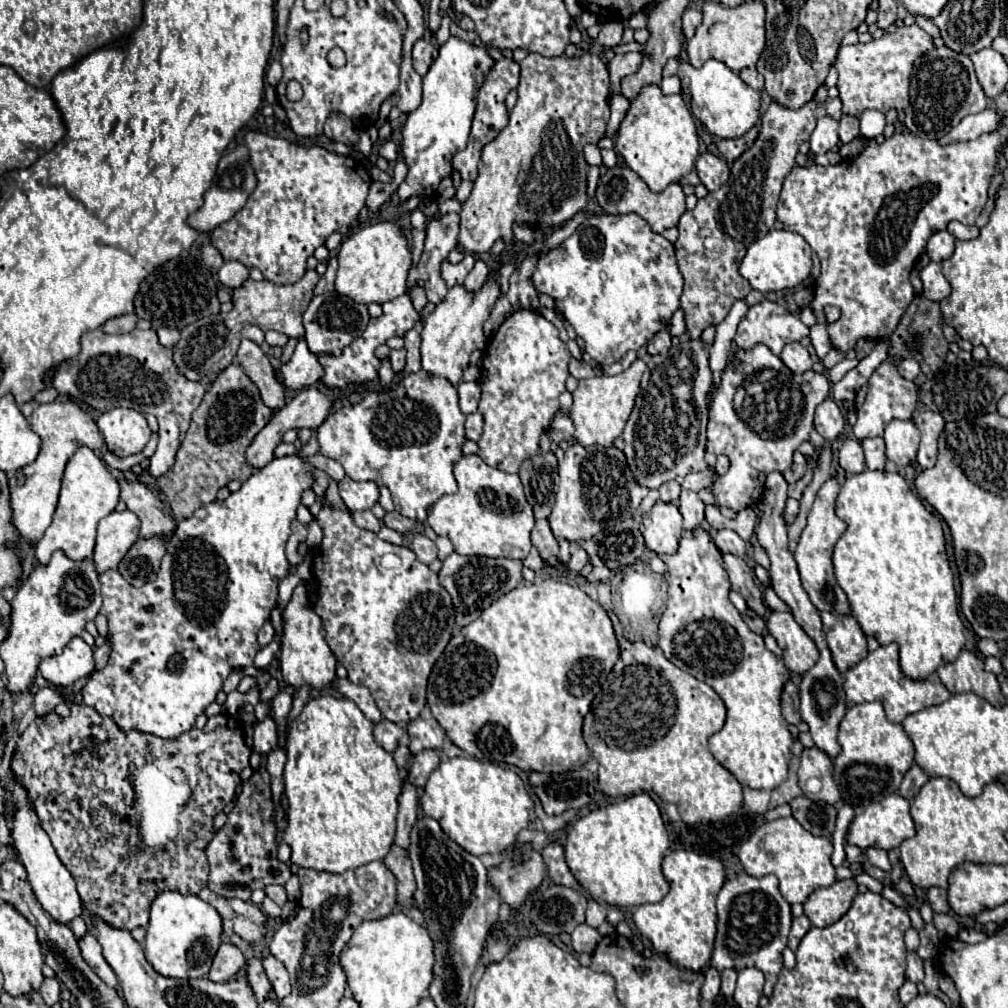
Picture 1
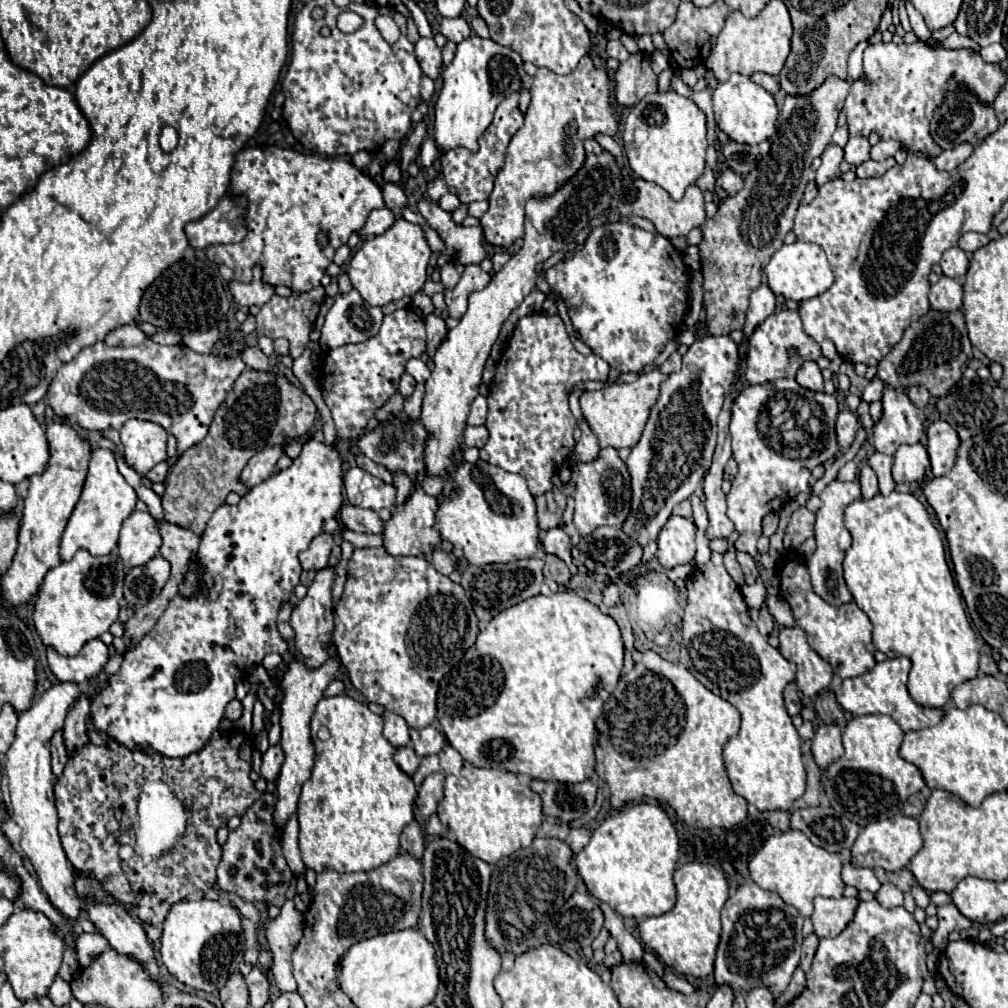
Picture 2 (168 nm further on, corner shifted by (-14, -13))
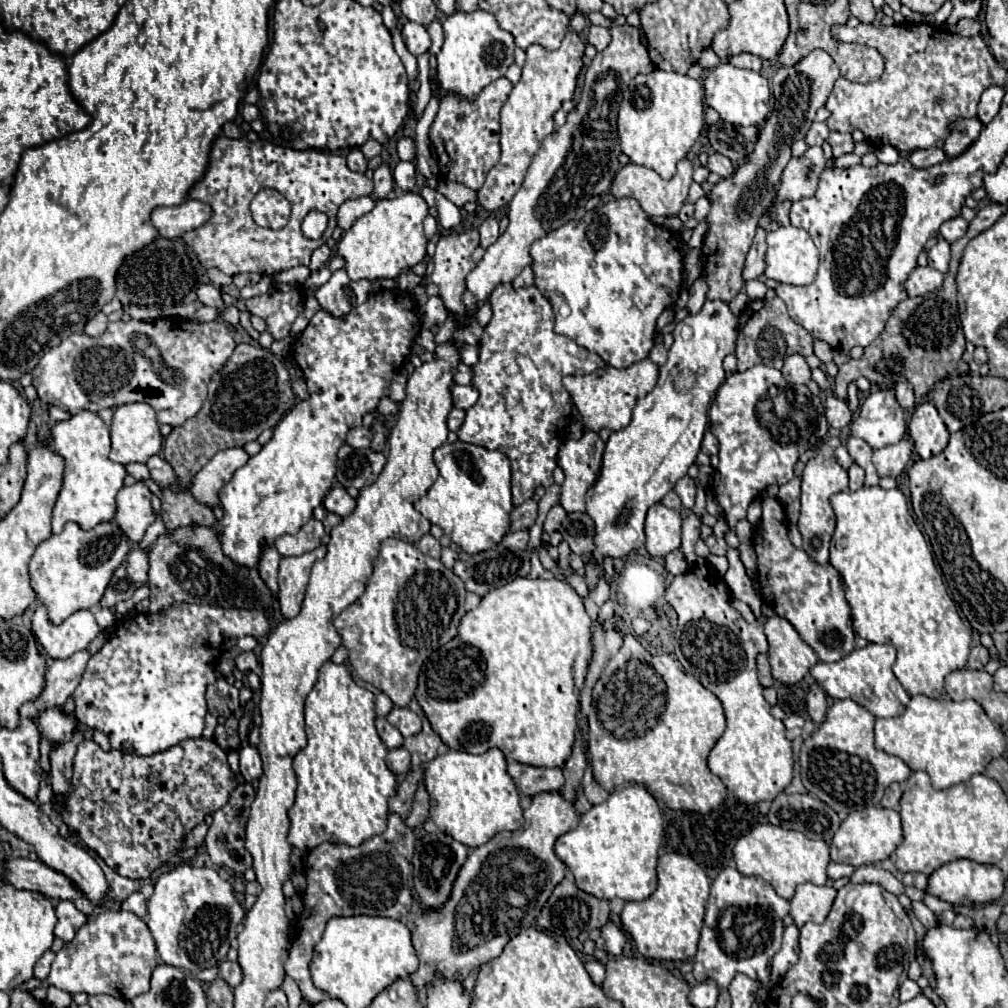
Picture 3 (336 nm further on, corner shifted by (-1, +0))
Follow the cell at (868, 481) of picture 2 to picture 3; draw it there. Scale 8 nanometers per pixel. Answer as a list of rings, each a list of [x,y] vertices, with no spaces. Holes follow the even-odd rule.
[[[854,464],[848,472],[850,472],[850,490],[854,492],[854,490],[862,488],[864,486],[864,470],[858,464]]]

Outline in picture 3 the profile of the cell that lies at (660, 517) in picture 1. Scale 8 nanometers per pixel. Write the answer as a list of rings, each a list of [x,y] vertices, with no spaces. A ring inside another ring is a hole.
[[[654,504],[646,516],[646,550],[650,556],[666,556],[680,548],[680,514]]]

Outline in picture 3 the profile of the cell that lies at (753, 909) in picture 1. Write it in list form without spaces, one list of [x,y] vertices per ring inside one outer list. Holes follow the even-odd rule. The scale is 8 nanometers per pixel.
[[[724,868],[710,888],[710,898],[706,904],[706,916],[702,926],[702,936],[698,942],[698,952],[694,958],[694,978],[704,982],[706,978],[714,980],[720,988],[728,988],[736,974],[746,974],[748,978],[764,984],[770,976],[770,962],[782,944],[782,918],[790,912],[790,902],[780,898],[774,888],[758,878],[758,876],[744,876],[736,868]]]

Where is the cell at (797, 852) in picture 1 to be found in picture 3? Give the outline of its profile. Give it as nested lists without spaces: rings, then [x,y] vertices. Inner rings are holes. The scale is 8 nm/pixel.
[[[760,824],[746,836],[742,836],[734,846],[734,862],[740,874],[744,876],[760,876],[768,884],[774,886],[776,894],[790,900],[794,888],[802,882],[826,884],[826,866],[830,862],[828,844],[822,840],[810,840],[802,832],[784,830],[772,824]]]

